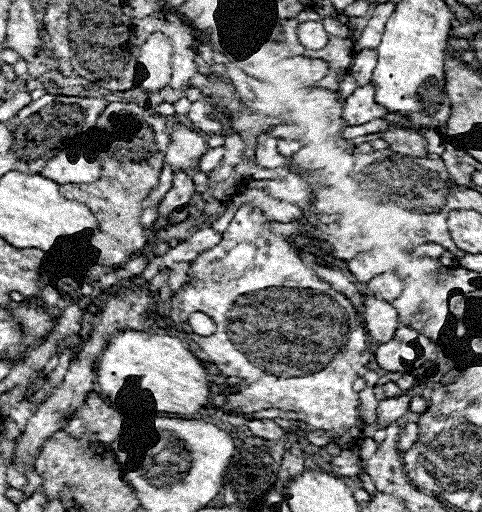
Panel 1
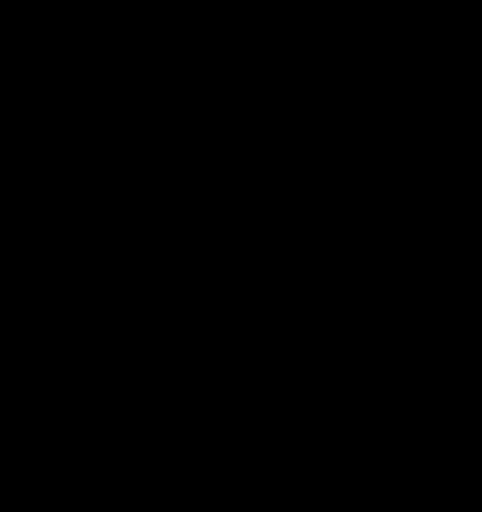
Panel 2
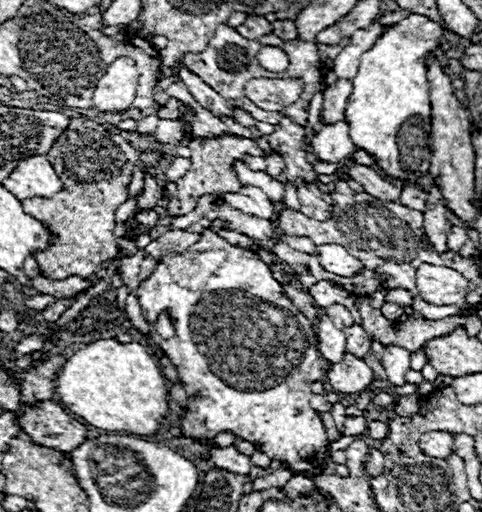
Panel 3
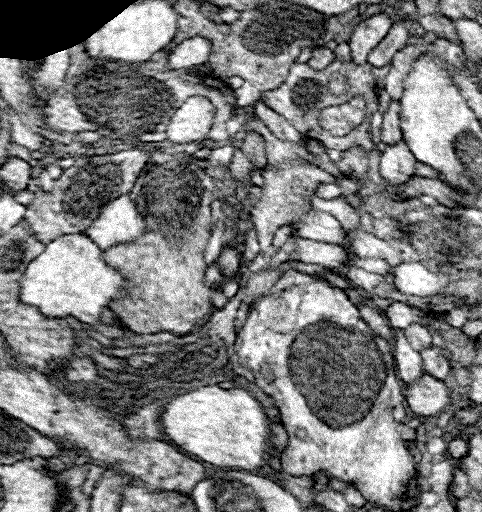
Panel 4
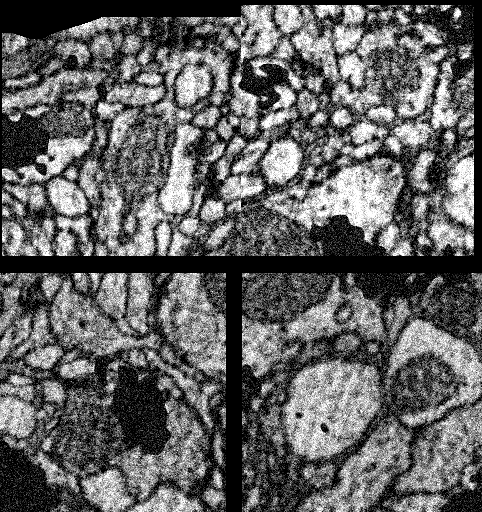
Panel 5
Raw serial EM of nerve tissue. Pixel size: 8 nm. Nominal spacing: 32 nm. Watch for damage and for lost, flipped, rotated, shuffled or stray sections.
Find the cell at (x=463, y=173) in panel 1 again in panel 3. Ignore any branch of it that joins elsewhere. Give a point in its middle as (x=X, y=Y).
(x=438, y=220)

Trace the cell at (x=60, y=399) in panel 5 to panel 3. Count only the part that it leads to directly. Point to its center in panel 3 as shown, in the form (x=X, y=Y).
(x=146, y=127)

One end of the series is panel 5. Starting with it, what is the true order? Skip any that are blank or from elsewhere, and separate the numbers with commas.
5, 4, 3, 1

